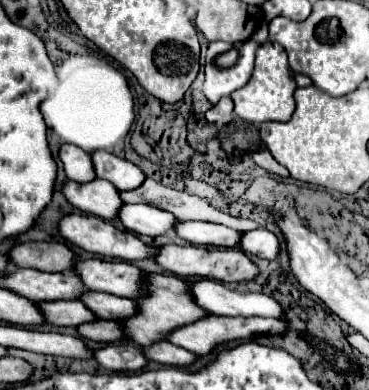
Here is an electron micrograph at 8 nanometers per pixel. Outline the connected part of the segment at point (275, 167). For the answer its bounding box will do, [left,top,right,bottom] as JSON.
[253,150,289,178]

